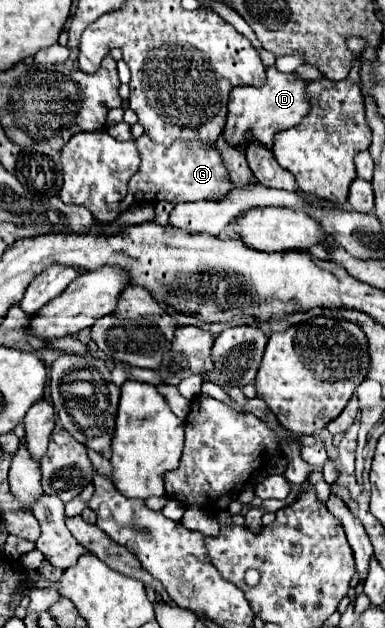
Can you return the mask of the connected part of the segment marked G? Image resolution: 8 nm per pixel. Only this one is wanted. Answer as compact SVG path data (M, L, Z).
M141 136L135 140L141 164L139 170L129 180L127 196L119 202L121 210L127 210L135 204L155 204L167 200L171 204L181 202L197 202L197 200L221 200L233 190L233 182L227 178L227 168L221 160L221 152L215 146L203 146L201 142L183 144L183 140L175 140L169 148L149 140L149 136Z

